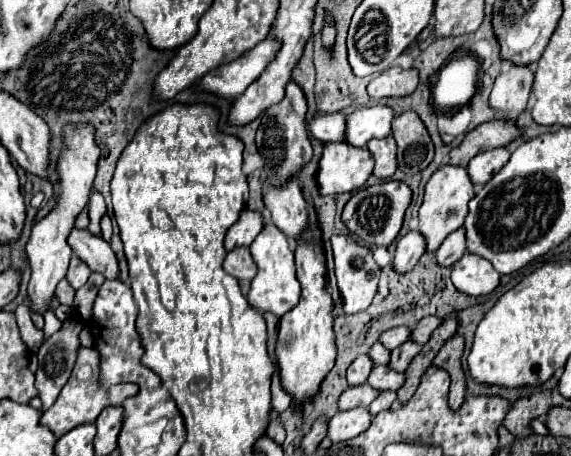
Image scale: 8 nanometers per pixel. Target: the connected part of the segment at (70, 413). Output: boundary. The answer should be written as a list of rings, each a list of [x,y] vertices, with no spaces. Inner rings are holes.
[[[79,348],[77,362],[75,362],[75,368],[71,372],[71,378],[69,378],[67,386],[61,390],[55,404],[49,410],[45,410],[43,416],[41,416],[41,424],[47,426],[57,438],[61,438],[63,434],[67,434],[69,430],[73,430],[73,428],[77,428],[81,424],[93,424],[95,418],[99,416],[103,409],[109,406],[119,406],[125,398],[129,398],[129,396],[133,396],[137,392],[137,386],[129,386],[129,384],[117,384],[117,386],[111,386],[111,388],[101,386],[99,388],[97,382],[95,382],[97,366],[99,366],[99,354],[95,354],[93,348]],[[83,368],[91,368],[91,374],[81,376],[79,372]]]

